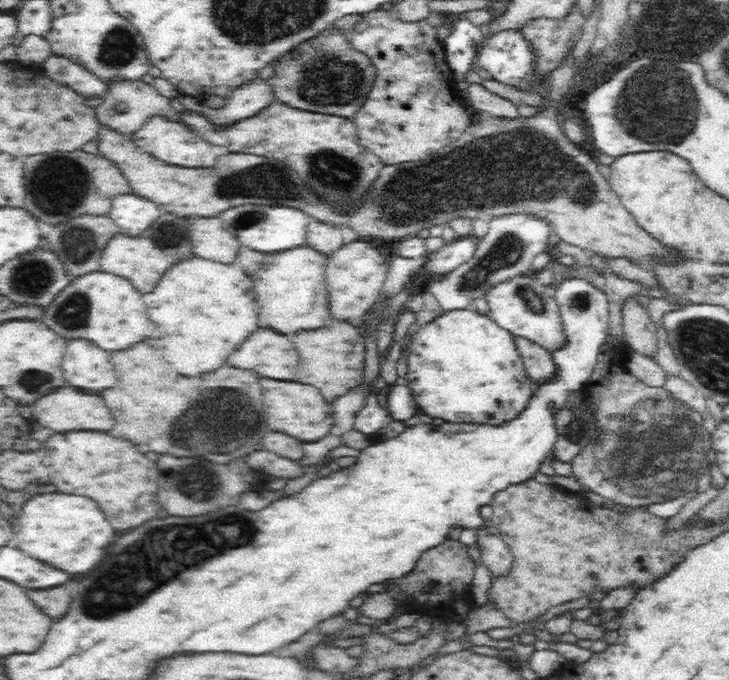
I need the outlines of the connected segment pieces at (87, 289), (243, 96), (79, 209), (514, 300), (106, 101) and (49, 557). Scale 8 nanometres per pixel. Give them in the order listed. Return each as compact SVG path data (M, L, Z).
M96 271L74 279L62 296L43 313L44 326L52 329L65 342L86 340L107 353L122 352L150 338L156 328L146 314L142 294L130 282Z
M260 80L244 84L238 90L230 92L221 108L210 108L204 102L186 94L179 94L176 98L189 112L196 113L210 122L210 125L214 127L214 132L225 131L225 128L232 126L234 122L250 118L266 106L274 104L270 86Z
M82 149L72 152L54 150L48 154L30 154L22 159L27 188L22 208L36 221L54 224L55 228L73 218L108 216L113 198L132 192L120 169L99 154Z
M508 279L495 284L490 290L486 290L484 298L490 308L487 315L517 338L524 337L538 342L548 350L562 344L562 323L558 312L559 308L551 291L539 296L530 289L520 290L518 284L514 284L511 279Z
M120 82L119 85L110 85L109 93L102 99L103 103L94 108L94 117L99 124L106 124L124 134L132 135L135 133L150 116L162 115L176 122L182 120L181 113L172 108L169 99L158 93L151 84Z
M40 494L30 498L16 526L16 548L26 556L48 562L56 568L84 574L96 568L108 552L108 546L114 542L114 528L108 524L106 514L90 498L70 496L70 494Z

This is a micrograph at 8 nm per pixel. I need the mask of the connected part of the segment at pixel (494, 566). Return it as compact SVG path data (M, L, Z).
M485 525L477 530L476 540L484 566L494 577L506 574L511 570L513 556L508 544L500 535L490 534Z

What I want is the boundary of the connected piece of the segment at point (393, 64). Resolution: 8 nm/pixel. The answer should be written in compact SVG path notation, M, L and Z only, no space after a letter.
M394 8L390 11L378 10L368 13L363 21L346 33L356 50L368 54L375 62L377 80L374 90L369 94L366 104L358 116L352 118L359 129L361 143L374 154L380 156L388 165L405 162L426 161L440 152L445 146L462 136L472 124L473 114L464 108L455 72L446 62L442 43L437 39L434 29L437 21L402 23Z

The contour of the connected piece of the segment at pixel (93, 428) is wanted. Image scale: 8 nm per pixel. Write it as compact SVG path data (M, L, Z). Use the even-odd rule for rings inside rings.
M66 386L48 393L39 401L30 405L33 422L39 423L44 428L49 428L55 433L76 432L76 430L88 430L88 432L108 432L112 430L112 414L106 408L104 399L100 395L88 395L78 391L74 387Z

